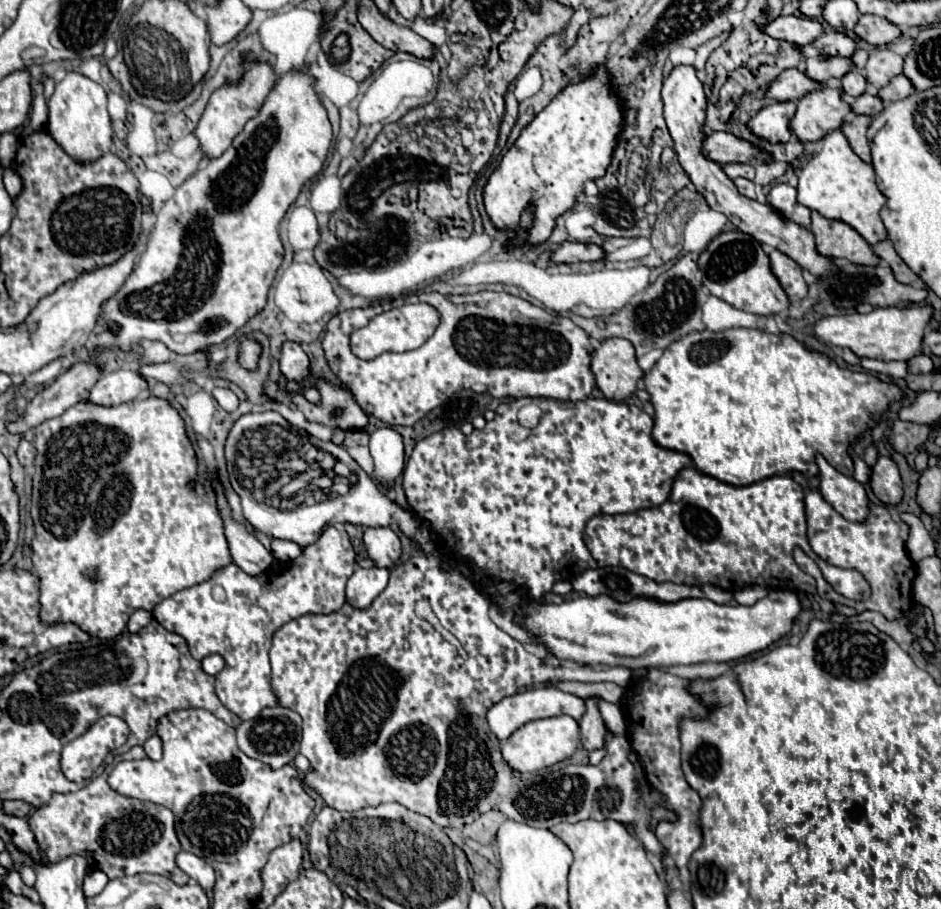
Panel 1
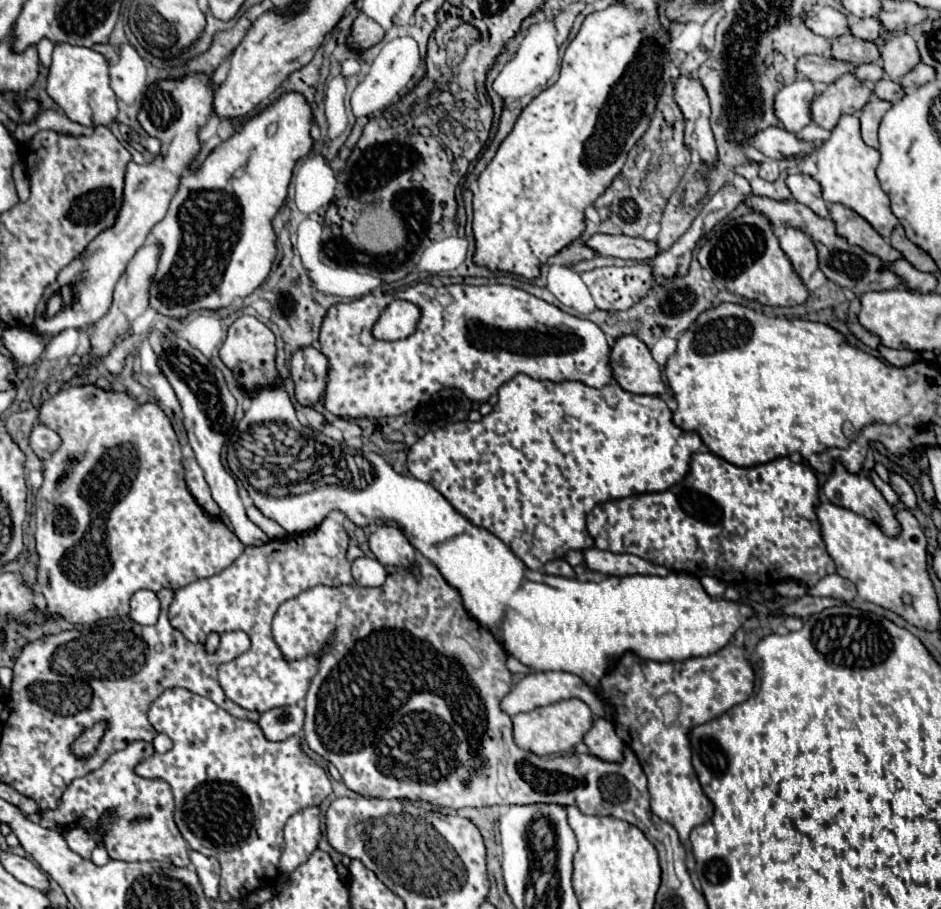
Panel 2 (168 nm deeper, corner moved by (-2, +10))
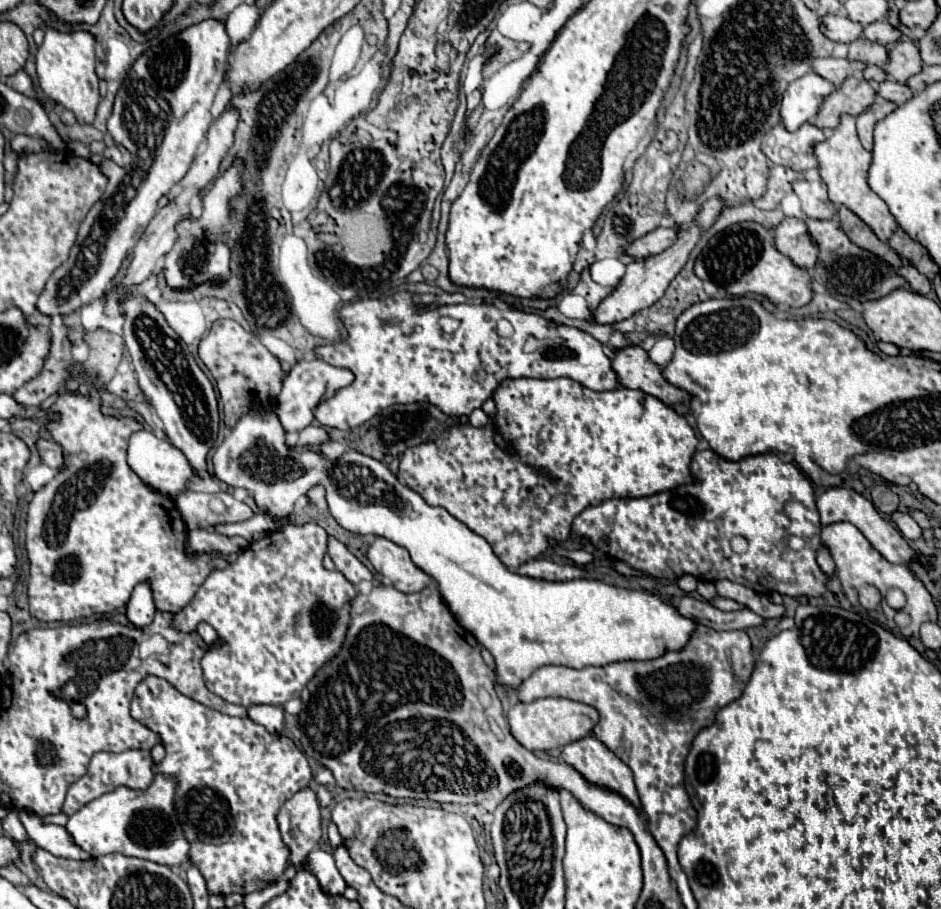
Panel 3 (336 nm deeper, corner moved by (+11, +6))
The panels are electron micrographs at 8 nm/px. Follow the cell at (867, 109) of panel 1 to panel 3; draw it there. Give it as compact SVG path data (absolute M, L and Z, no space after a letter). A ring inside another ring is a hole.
M887 79L887 81L879 83L877 95L885 97L887 101L893 101L897 105L903 105L905 101L909 101L913 97L913 91L909 89L909 85L903 85L903 83L897 83L893 79Z

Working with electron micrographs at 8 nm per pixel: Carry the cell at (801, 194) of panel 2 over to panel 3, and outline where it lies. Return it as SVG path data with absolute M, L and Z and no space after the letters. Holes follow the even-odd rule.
M817 169L804 173L804 178L793 183L797 197L803 203L803 213L813 219L833 219L837 207L827 197L827 185L822 181Z

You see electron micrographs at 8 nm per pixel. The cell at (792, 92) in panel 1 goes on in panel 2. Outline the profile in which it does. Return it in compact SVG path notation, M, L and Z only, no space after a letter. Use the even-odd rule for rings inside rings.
M807 54L804 57L800 57L796 61L796 73L812 83L824 83L824 85L830 85L834 83L840 75L852 71L850 63L844 63L844 61L836 61L832 59L832 54L828 59L824 59L823 56L816 54Z

